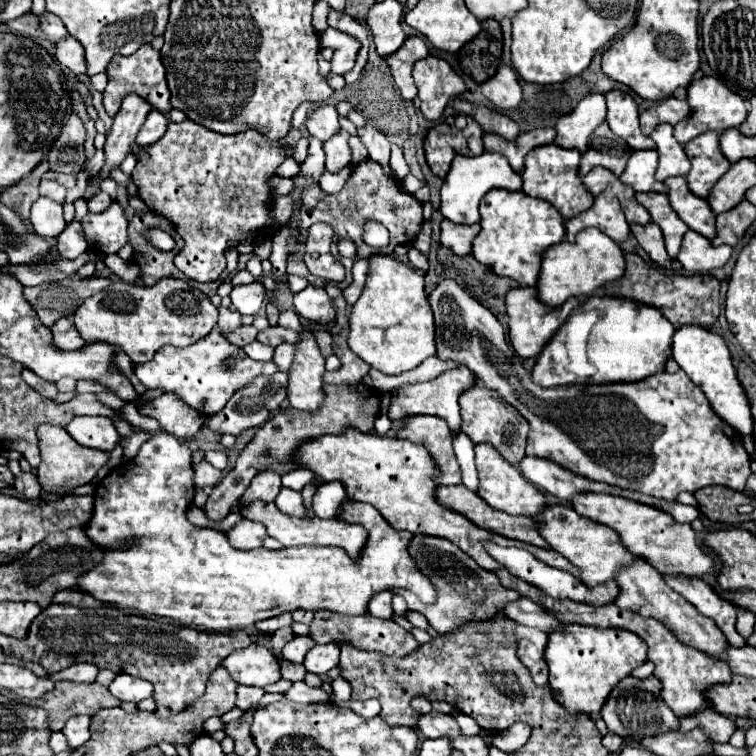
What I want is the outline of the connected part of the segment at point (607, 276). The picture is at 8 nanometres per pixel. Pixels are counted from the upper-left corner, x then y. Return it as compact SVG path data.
M585 228L577 234L577 242L559 242L549 246L541 258L541 270L537 278L537 298L549 306L561 306L571 296L589 296L603 284L621 278L625 272L623 250L617 242L607 238L597 228Z

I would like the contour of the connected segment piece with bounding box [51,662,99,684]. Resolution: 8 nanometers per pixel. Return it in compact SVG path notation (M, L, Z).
M81 662L81 664L75 664L73 668L65 668L65 670L57 672L57 674L53 674L51 678L53 680L73 680L73 682L89 684L89 682L93 682L97 678L97 672L99 672L97 666Z

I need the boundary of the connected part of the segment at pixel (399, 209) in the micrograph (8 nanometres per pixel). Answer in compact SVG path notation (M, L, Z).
M371 158L359 162L351 176L347 178L345 186L337 194L327 194L321 190L319 184L309 184L301 192L301 204L299 204L299 226L297 226L297 242L303 242L307 236L307 231L311 224L315 222L325 222L333 226L333 232L337 238L351 238L357 244L357 256L367 258L373 254L373 248L367 246L361 238L363 234L363 224L367 220L377 220L381 222L389 232L391 232L391 242L389 250L393 250L399 244L411 244L413 238L419 234L421 224L423 224L423 214L421 214L421 202L407 194L401 188L401 182L397 178L387 176L381 170L379 162L373 162Z

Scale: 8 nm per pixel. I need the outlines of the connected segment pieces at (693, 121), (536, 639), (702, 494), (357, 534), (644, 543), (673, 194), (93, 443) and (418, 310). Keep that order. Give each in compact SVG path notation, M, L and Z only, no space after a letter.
M713 76L693 80L689 84L689 88L687 88L687 102L691 106L691 114L675 124L675 140L679 144L687 144L689 140L693 140L695 136L699 136L699 134L703 134L707 130L723 132L727 128L739 128L741 122L747 118L745 100L739 94L735 94L733 90L729 90L725 84L721 84Z
M517 626L515 638L517 638L519 660L529 668L533 680L539 686L545 686L549 678L549 666L545 662L545 652L543 652L547 646L547 634L529 626Z
M709 486L705 490L697 490L695 498L699 510L713 522L741 524L747 520L747 516L741 516L737 512L741 504L747 504L747 496L743 492L733 492L725 486Z
M249 502L249 506L239 506L239 514L243 518L261 522L267 530L267 536L279 540L283 546L301 546L301 544L317 544L317 546L339 546L349 552L351 558L357 558L361 548L365 546L367 532L359 524L347 524L337 518L321 520L321 518L295 518L283 514L273 502Z
M595 492L575 494L571 498L571 506L583 518L589 518L593 522L599 522L617 530L621 544L627 550L633 550L633 554L647 558L647 562L655 566L661 574L685 574L689 578L703 578L715 572L713 558L697 544L693 528L689 524L677 522L673 516L669 516L663 510L657 510L653 506L629 500L629 498L595 494Z
M683 176L667 178L665 184L669 186L669 204L677 212L677 216L691 230L713 240L715 238L715 214L709 208L707 200L693 196Z
M75 416L67 424L67 432L81 446L105 452L111 452L121 440L111 418L105 416Z
M373 254L361 298L349 314L349 348L383 374L403 374L437 352L433 312L423 288L423 276L393 256Z

